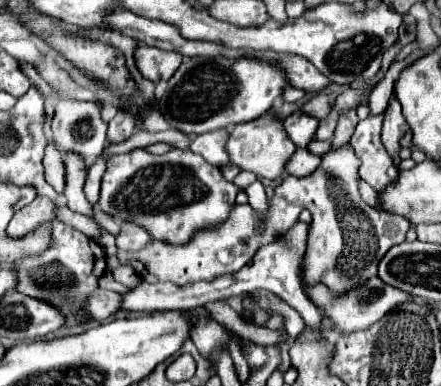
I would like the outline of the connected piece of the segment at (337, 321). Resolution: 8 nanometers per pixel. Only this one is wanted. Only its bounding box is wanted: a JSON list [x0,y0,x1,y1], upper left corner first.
[306,277,410,333]

